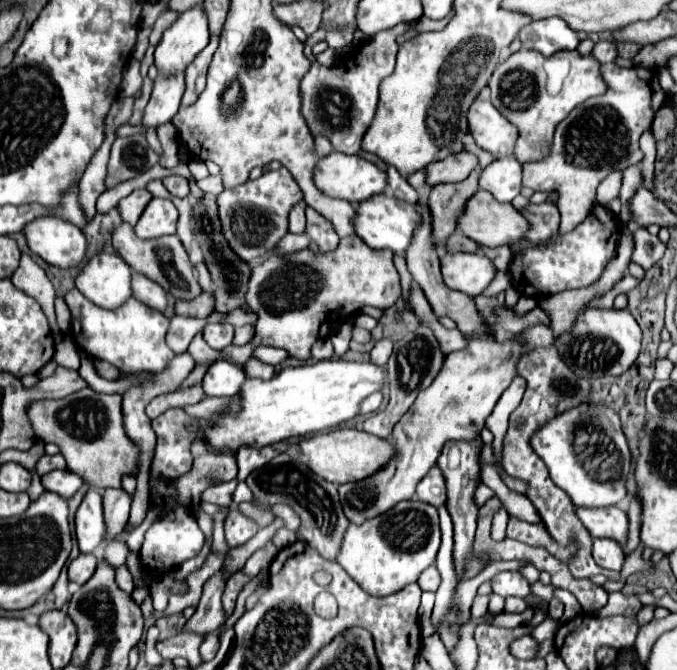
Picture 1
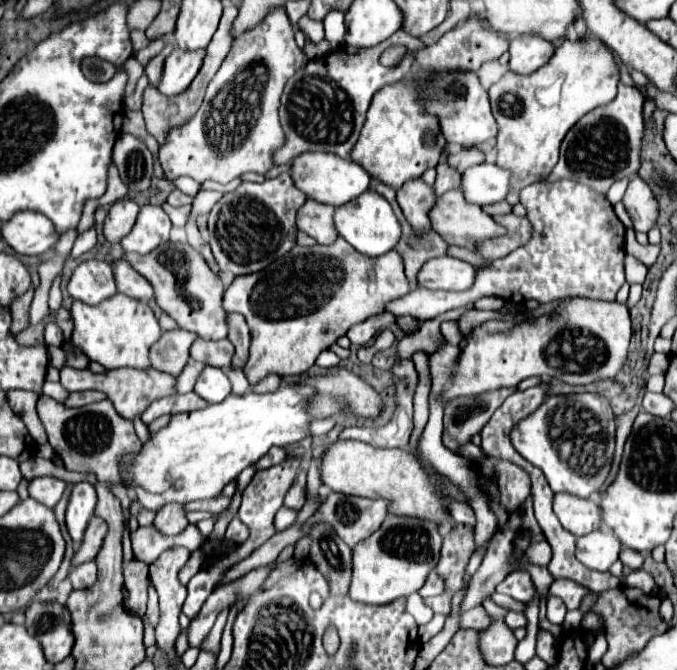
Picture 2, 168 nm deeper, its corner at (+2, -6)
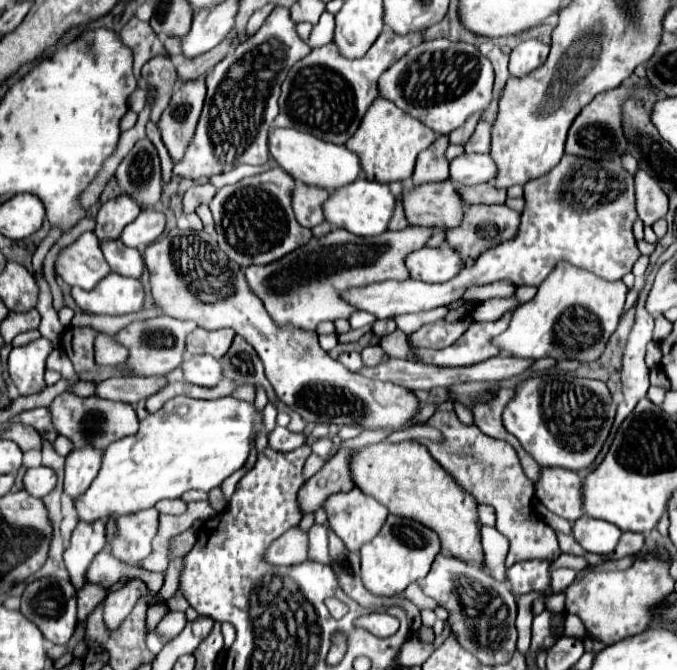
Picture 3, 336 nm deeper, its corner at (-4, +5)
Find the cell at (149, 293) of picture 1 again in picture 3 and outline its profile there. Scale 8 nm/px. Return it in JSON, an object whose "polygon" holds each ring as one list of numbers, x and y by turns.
{"polygon":[[102,240,100,250,104,252,104,258,108,260,108,266,112,268,112,272,140,278,144,262,136,248,124,246,120,240]]}

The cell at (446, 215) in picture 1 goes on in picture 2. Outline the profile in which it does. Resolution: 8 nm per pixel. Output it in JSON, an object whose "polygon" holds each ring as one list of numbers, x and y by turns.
{"polygon":[[446,153,442,157,442,161,440,161,440,165,436,167,436,171,438,171,438,177,436,177,436,183,434,183,436,197,444,195,448,189,458,189,460,187,462,175,456,169,452,169,452,167,446,165]]}

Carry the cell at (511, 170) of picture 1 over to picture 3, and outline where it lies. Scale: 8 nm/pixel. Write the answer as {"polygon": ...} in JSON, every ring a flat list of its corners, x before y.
{"polygon":[[462,154,450,162,450,180,460,186,474,186,492,182,496,176,496,164,490,154]]}

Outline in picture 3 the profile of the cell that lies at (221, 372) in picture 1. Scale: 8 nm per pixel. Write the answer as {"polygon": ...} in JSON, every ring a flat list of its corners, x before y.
{"polygon":[[192,356,182,362,184,380,198,386,216,386,222,380,222,366,212,356]]}

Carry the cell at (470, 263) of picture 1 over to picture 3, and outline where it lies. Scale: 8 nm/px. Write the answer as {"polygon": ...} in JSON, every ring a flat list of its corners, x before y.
{"polygon":[[442,244,438,248,424,246,416,252,410,252,404,262,410,278,422,282,446,282,464,268,458,252,454,252,448,244]]}

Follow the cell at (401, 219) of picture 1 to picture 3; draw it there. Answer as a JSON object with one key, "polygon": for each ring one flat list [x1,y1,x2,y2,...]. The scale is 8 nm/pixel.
{"polygon":[[358,178,352,184,346,184,344,188,332,192,324,204,324,218,334,228,344,228,356,236,378,236,386,232,388,222,394,212,396,198,392,196,390,188,386,184]]}

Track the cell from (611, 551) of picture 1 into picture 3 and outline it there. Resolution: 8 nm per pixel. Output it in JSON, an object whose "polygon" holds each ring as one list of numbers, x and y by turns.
{"polygon":[[582,516,580,520,576,520,572,526,572,534,586,552,596,552,596,554,612,552,622,536,620,528,616,528,614,524,590,516]]}

